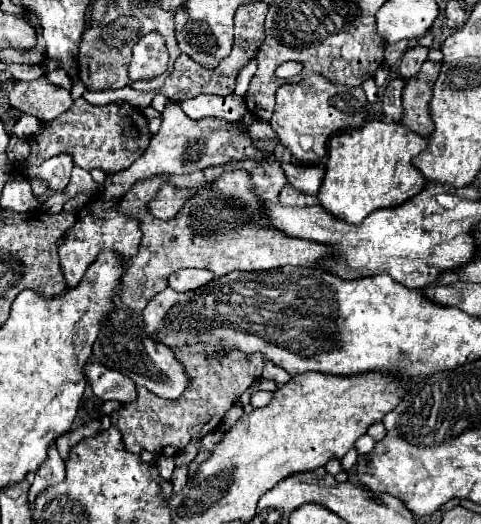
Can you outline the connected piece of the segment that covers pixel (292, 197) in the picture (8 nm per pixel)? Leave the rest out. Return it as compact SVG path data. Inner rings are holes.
M289 184L281 190L279 200L281 200L285 206L313 206L313 204L317 204L317 196L307 196L307 194L295 192L295 188L289 186Z

